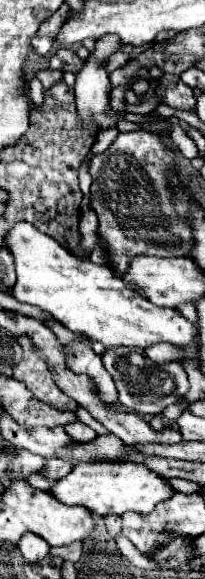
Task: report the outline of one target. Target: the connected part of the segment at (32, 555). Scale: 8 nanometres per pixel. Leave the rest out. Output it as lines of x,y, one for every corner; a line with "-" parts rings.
25,533
25,537
21,537
21,541
17,545
19,545
25,561
29,561
29,563
37,563
45,555
49,555
49,545
45,545
45,541
41,541
41,537
37,537
35,533

